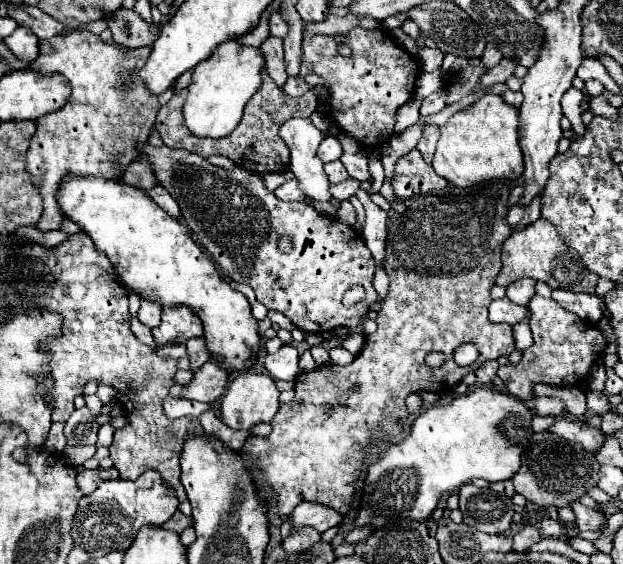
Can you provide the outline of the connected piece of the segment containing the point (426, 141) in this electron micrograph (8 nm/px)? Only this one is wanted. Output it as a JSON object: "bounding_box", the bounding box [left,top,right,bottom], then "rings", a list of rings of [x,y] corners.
{"bounding_box":[416,125,440,163],"rings":[[[430,125],[430,127],[424,129],[422,139],[420,139],[418,145],[416,145],[416,149],[422,153],[422,157],[424,157],[428,163],[432,163],[432,155],[434,155],[434,147],[436,147],[438,137],[440,137],[440,127],[438,127],[438,125]]]}

